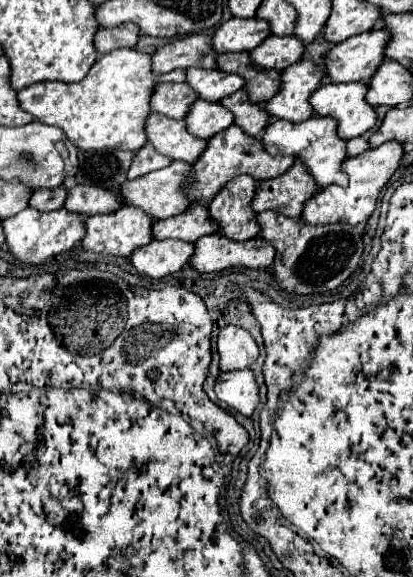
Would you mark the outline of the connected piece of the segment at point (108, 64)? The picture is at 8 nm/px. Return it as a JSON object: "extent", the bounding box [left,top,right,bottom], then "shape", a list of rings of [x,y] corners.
{"extent":[17,48,185,152],"shape":[[[133,48],[113,50],[95,60],[89,74],[73,84],[65,82],[39,82],[17,94],[25,112],[37,122],[57,126],[65,132],[67,140],[79,150],[119,148],[135,152],[147,142],[143,122],[149,114],[149,96],[155,82],[183,82],[185,72],[173,70],[163,76],[151,74],[151,56]]]}

